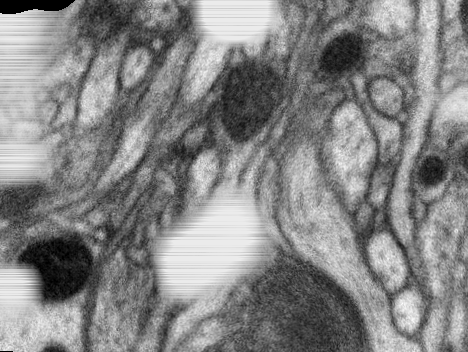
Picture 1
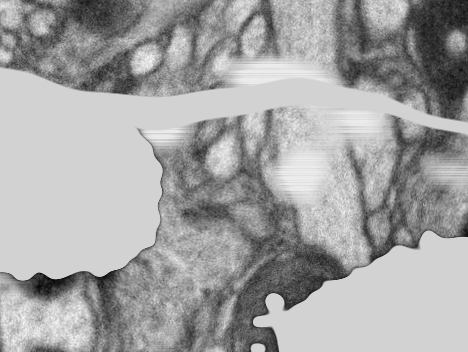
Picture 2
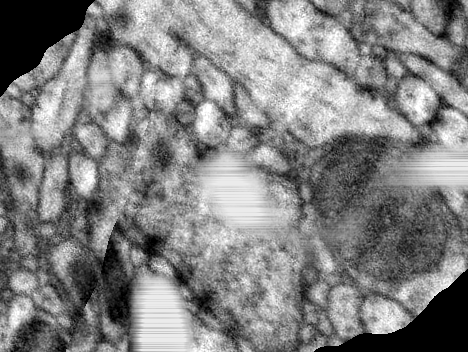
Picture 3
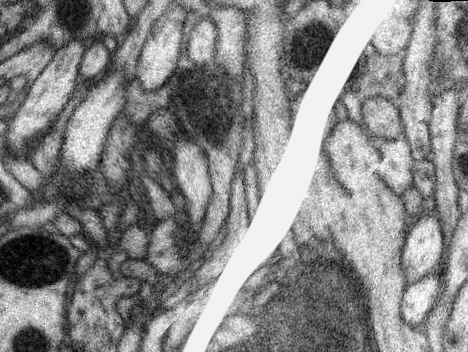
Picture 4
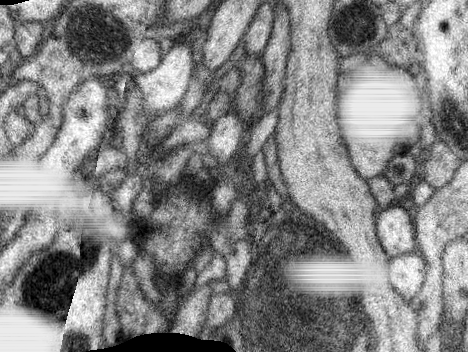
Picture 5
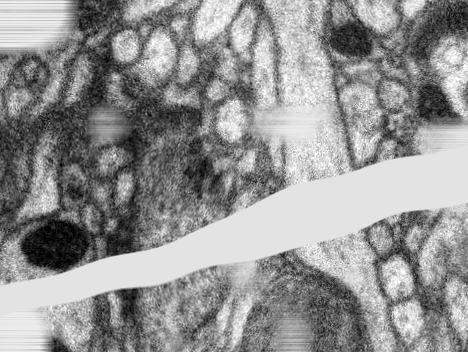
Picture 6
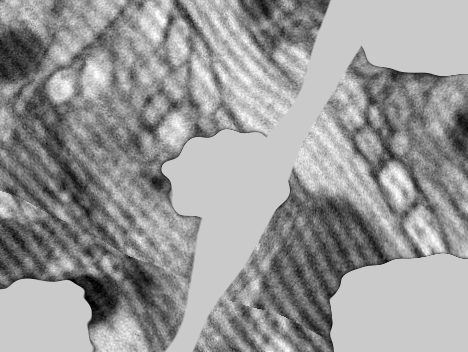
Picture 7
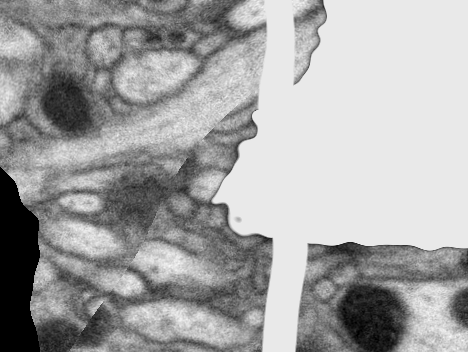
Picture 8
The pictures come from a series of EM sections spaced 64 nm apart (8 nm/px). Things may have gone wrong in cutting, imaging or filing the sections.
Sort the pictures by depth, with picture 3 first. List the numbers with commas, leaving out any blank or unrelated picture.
3, 2, 7, 6, 5, 8, 4, 1

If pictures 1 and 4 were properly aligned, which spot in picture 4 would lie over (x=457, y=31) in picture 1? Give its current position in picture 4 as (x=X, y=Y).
(x=451, y=50)

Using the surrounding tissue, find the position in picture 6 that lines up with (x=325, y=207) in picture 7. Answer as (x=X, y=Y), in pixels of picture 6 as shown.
(x=313, y=273)

